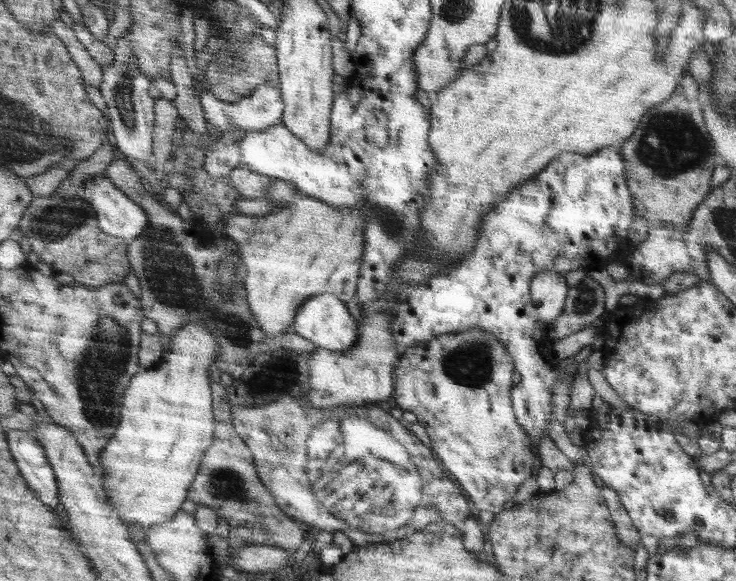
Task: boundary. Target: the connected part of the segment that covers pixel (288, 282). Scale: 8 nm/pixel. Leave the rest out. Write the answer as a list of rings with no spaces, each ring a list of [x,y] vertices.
[[[303,194],[286,209],[264,216],[248,216],[234,213],[223,220],[225,236],[239,245],[244,264],[244,286],[251,311],[266,336],[278,336],[289,332],[296,311],[306,299],[314,295],[332,293],[347,303],[358,294],[360,264],[364,257],[365,216],[363,210],[336,210],[320,200]]]

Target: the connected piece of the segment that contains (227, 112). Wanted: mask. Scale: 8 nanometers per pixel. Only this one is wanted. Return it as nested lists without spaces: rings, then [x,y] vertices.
[[[270,81],[260,83],[247,97],[242,97],[238,102],[226,102],[216,99],[205,88],[199,87],[198,97],[203,108],[206,123],[216,136],[229,130],[245,130],[246,133],[261,131],[281,123],[284,101],[280,89]]]

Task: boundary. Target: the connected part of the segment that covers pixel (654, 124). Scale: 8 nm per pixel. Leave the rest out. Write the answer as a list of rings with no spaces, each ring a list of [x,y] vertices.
[[[684,71],[675,93],[676,96],[660,103],[660,108],[652,107],[643,115],[634,135],[621,144],[621,148],[627,162],[626,179],[632,198],[635,198],[636,214],[646,218],[651,228],[670,226],[681,230],[691,222],[695,209],[711,194],[710,181],[716,166],[716,150],[704,124],[704,100],[700,98],[699,84],[688,71]]]

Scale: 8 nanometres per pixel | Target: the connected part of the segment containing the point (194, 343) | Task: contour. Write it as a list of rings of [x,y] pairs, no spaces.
[[[188,323],[184,327],[179,328],[171,337],[171,345],[169,350],[163,356],[163,360],[152,368],[146,368],[145,372],[136,375],[132,379],[131,386],[128,387],[128,394],[124,395],[124,406],[122,407],[122,419],[117,427],[115,436],[109,441],[107,447],[104,448],[101,454],[101,461],[105,470],[97,472],[101,481],[104,484],[105,491],[113,504],[113,509],[119,514],[121,521],[129,528],[140,527],[146,530],[148,527],[155,526],[155,524],[166,522],[180,510],[180,504],[186,500],[189,486],[196,476],[200,461],[205,455],[206,449],[213,443],[215,436],[215,412],[212,409],[212,390],[210,390],[210,366],[214,364],[214,356],[218,352],[218,341],[211,333],[211,330],[202,323]]]

